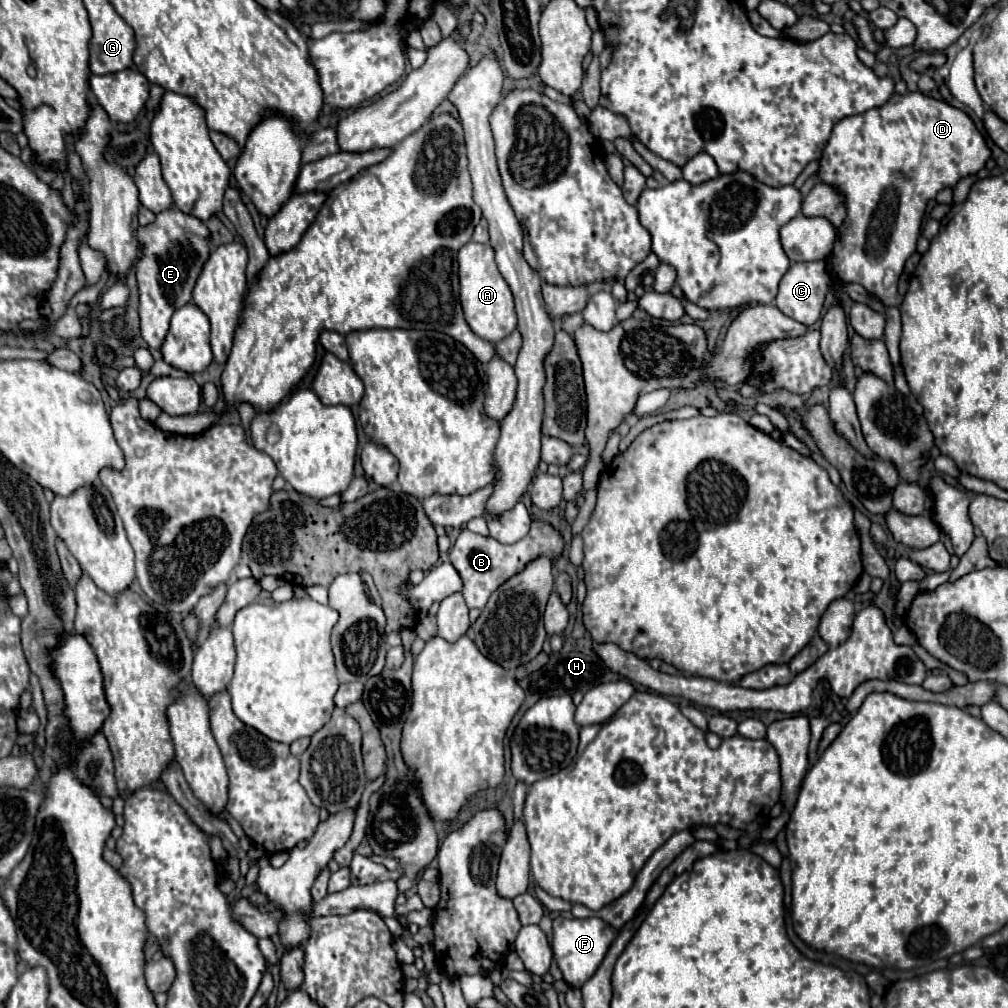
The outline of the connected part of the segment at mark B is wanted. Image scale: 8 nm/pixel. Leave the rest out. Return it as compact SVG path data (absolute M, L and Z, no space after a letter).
M533 515L531 531L527 537L513 545L505 545L495 541L493 537L483 537L479 533L473 533L469 529L461 529L455 545L449 551L449 561L457 569L457 573L463 577L463 597L467 601L469 609L483 609L489 595L503 585L503 581L511 579L519 569L525 569L527 563L531 563L535 557L549 557L551 561L559 559L563 553L563 537L561 533L547 521L541 521Z

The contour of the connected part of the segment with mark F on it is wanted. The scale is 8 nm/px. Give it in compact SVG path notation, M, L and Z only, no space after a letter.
M587 917L587 919L553 919L553 953L557 959L557 965L563 973L563 979L571 987L581 987L601 965L609 945L613 943L617 931L611 929L603 919L599 917Z

